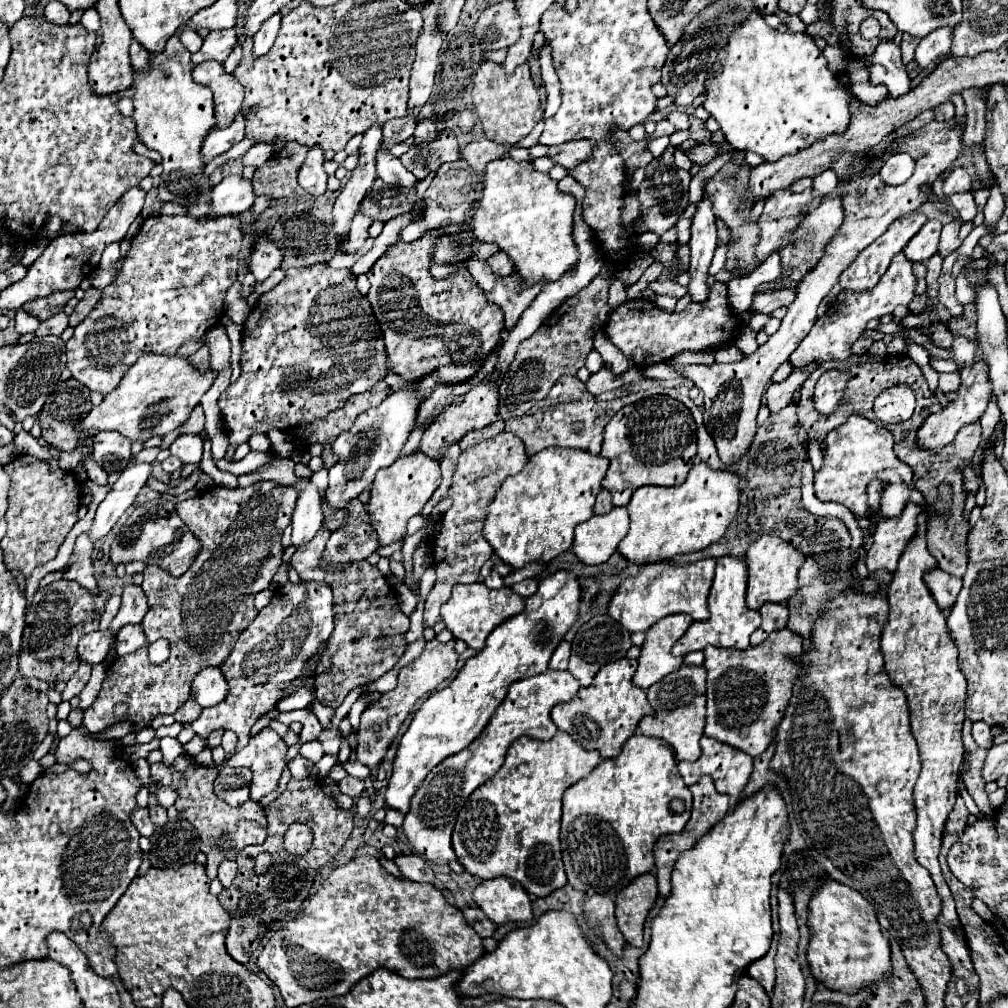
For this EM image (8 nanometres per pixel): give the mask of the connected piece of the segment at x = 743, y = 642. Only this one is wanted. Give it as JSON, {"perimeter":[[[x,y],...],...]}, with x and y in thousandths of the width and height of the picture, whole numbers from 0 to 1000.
{"perimeter":[[[717,552],[711,556],[709,575],[703,589],[703,607],[705,613],[699,617],[688,617],[684,621],[684,627],[672,639],[668,641],[668,651],[682,651],[684,647],[699,645],[699,641],[711,641],[711,643],[729,643],[739,645],[743,641],[743,631],[747,625],[753,623],[755,611],[749,605],[743,605],[739,599],[739,585],[741,585],[741,562],[735,554]]]}

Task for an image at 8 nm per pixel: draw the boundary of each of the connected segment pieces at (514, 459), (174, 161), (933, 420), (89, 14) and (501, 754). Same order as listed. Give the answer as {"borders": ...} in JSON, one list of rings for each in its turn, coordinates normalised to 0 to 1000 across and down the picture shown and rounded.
{"borders":[[[[497,429],[489,437],[477,438],[455,452],[455,460],[449,472],[449,482],[445,486],[445,494],[449,502],[439,512],[439,528],[430,532],[430,554],[434,563],[434,579],[422,595],[422,621],[432,621],[438,617],[438,601],[445,595],[447,583],[451,579],[471,577],[477,562],[487,554],[489,544],[479,534],[479,518],[483,514],[483,504],[491,494],[491,488],[497,484],[503,472],[509,472],[519,466],[523,460],[521,442],[513,433],[505,429]]],[[[172,36],[166,42],[164,52],[152,56],[150,69],[140,73],[134,71],[132,89],[134,89],[134,113],[132,121],[136,123],[138,139],[156,149],[162,155],[162,173],[158,183],[160,200],[180,202],[188,214],[195,218],[205,218],[209,204],[205,198],[205,188],[209,181],[203,177],[203,159],[199,159],[199,145],[207,129],[213,127],[211,113],[211,91],[205,85],[195,83],[189,77],[188,50],[180,44],[178,36]]],[[[969,357],[963,363],[949,361],[951,369],[953,369],[953,383],[949,387],[949,395],[943,397],[932,411],[922,413],[914,421],[914,425],[910,427],[910,442],[914,446],[928,446],[928,448],[932,448],[934,444],[938,444],[939,440],[943,440],[947,437],[949,429],[955,423],[971,419],[971,415],[977,411],[979,401],[981,401],[981,397],[985,393],[985,383],[983,383],[983,377],[981,377],[981,363],[977,363],[977,361],[979,361],[977,357]]],[[[88,8],[82,12],[80,16],[80,24],[86,28],[86,30],[96,30],[98,28],[98,16],[96,16],[96,10],[94,8]]],[[[543,665],[539,669],[509,677],[505,681],[501,694],[497,696],[497,704],[495,702],[491,704],[491,710],[485,714],[477,730],[465,742],[455,746],[453,750],[445,750],[445,754],[439,754],[434,762],[430,762],[430,766],[426,766],[422,778],[418,778],[418,782],[410,790],[410,800],[400,815],[400,823],[406,835],[422,853],[430,857],[445,857],[447,853],[451,853],[451,845],[447,839],[447,825],[461,794],[473,780],[477,780],[497,762],[507,736],[511,736],[515,730],[525,730],[531,734],[547,734],[553,726],[553,720],[545,710],[547,702],[553,696],[563,696],[564,692],[568,692],[572,685],[574,677],[563,665],[561,667]]]]}

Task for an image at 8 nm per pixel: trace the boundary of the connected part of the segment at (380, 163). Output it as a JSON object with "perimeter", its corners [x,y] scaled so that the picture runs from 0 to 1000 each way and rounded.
{"perimeter":[[[376,149],[372,155],[372,163],[374,163],[374,177],[378,177],[384,183],[408,187],[408,185],[414,185],[416,181],[410,173],[406,173],[406,169],[398,163],[398,159],[390,155],[388,151]]]}

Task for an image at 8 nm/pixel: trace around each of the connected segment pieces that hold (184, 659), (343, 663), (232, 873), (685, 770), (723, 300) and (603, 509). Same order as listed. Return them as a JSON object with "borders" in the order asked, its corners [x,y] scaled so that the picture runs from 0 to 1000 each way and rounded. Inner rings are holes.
{"borders":[[[[255,478],[247,484],[233,484],[233,486],[227,486],[221,482],[209,482],[197,492],[176,500],[176,510],[188,522],[191,532],[199,538],[199,546],[191,556],[189,563],[180,571],[170,571],[166,565],[158,562],[144,563],[142,567],[144,575],[140,583],[146,589],[148,607],[142,613],[140,621],[146,631],[146,639],[128,651],[116,651],[114,657],[108,661],[106,673],[100,681],[100,687],[94,698],[88,704],[84,704],[84,710],[82,710],[82,720],[88,726],[100,726],[116,716],[130,716],[134,718],[134,726],[138,726],[146,722],[156,708],[174,708],[174,704],[180,698],[184,698],[184,694],[188,694],[189,677],[197,669],[197,665],[205,661],[219,661],[223,657],[237,629],[253,615],[257,607],[251,601],[253,589],[267,583],[269,573],[273,571],[279,560],[279,554],[281,554],[279,532],[281,532],[281,526],[289,520],[295,492],[297,492],[295,486],[291,486],[289,482],[279,482],[275,478]],[[158,633],[164,633],[170,637],[168,639],[170,649],[162,659],[152,661],[146,653],[146,641]],[[114,698],[128,700],[126,708],[120,714],[114,712],[114,706],[112,706]]],[[[318,524],[314,532],[299,542],[291,554],[289,562],[297,569],[301,577],[320,577],[330,585],[330,605],[332,605],[332,625],[330,631],[324,637],[324,645],[316,655],[314,661],[314,671],[313,671],[313,692],[320,700],[336,702],[342,690],[356,683],[362,681],[364,677],[370,677],[378,673],[382,667],[386,667],[394,655],[400,651],[404,635],[390,635],[390,637],[376,637],[376,633],[390,633],[390,631],[400,631],[406,625],[406,613],[394,605],[386,609],[374,609],[378,607],[380,601],[390,601],[392,587],[380,573],[380,569],[374,565],[374,562],[364,560],[358,556],[358,560],[346,560],[346,563],[338,567],[318,567],[316,563],[316,554],[318,548],[322,546],[322,538],[326,536],[328,528],[324,524]],[[366,621],[376,621],[376,623],[366,623]]],[[[225,853],[223,857],[219,857],[219,861],[217,861],[217,873],[219,873],[221,881],[227,881],[231,877],[233,869],[235,869],[235,857],[233,855]]],[[[701,730],[695,732],[695,744],[697,748],[691,756],[672,758],[680,778],[686,780],[695,770],[703,768],[709,776],[709,782],[715,788],[721,788],[725,794],[731,794],[747,766],[747,752],[735,744],[729,744]]],[[[709,280],[705,284],[705,292],[699,302],[684,300],[674,312],[660,310],[644,298],[622,298],[608,308],[608,313],[604,313],[604,321],[600,323],[602,335],[632,363],[660,359],[678,347],[701,347],[713,337],[731,335],[733,329],[735,321],[721,302],[721,286],[717,280]]],[[[596,486],[592,492],[592,498],[590,498],[590,510],[602,510],[606,504],[608,504],[608,500],[606,500],[604,488]]]]}

